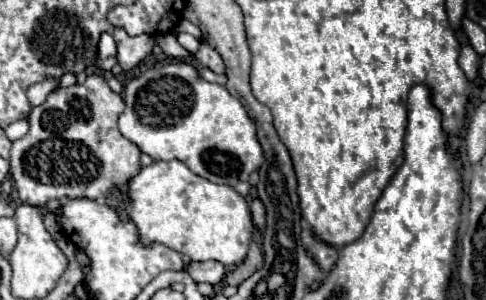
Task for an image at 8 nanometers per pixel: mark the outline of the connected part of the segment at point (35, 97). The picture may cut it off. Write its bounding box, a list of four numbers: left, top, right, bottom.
[26,78,58,106]

